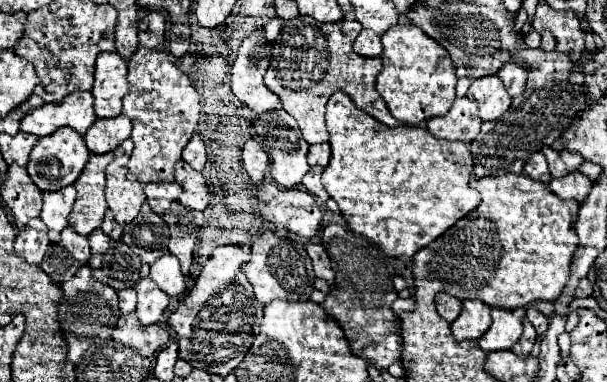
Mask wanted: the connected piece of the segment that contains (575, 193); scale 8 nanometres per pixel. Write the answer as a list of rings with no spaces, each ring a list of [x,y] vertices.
[[[571,172],[563,178],[555,178],[549,182],[549,188],[553,194],[557,194],[563,200],[577,200],[579,204],[587,194],[591,192],[591,182],[581,172]]]

